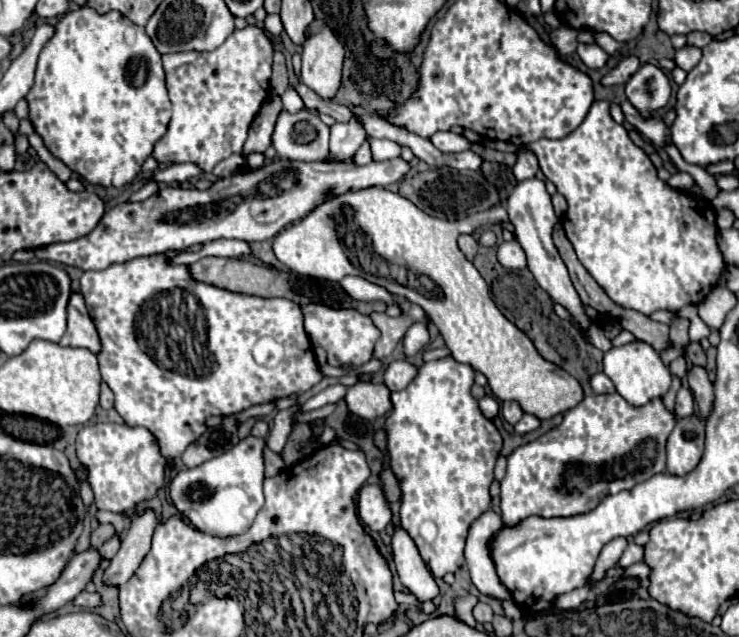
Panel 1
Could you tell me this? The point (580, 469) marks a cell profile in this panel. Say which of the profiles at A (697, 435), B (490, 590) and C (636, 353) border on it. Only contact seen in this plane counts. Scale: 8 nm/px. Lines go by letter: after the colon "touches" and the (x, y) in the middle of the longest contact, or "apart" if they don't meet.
A: touches (665, 444)
B: touches (501, 519)
C: touches (635, 405)

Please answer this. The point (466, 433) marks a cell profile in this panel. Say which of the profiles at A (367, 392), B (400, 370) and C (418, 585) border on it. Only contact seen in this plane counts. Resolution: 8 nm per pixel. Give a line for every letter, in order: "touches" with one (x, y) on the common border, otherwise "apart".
A: touches (391, 402)
B: touches (408, 383)
C: touches (419, 553)

